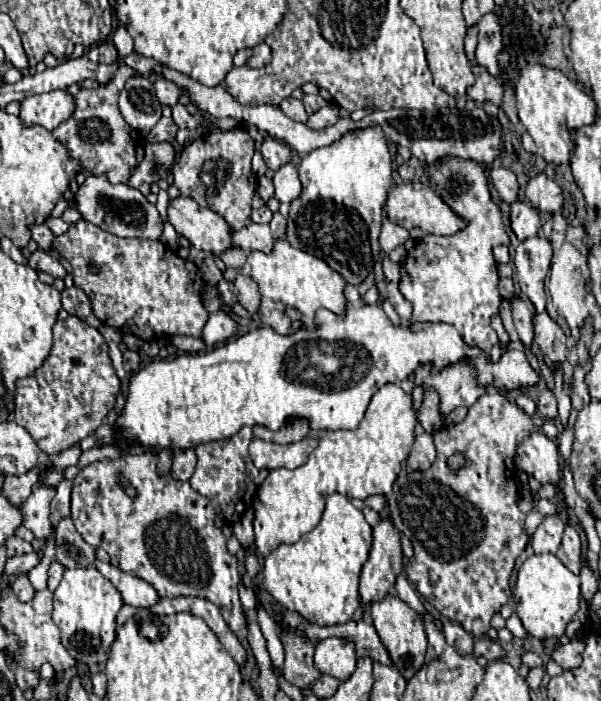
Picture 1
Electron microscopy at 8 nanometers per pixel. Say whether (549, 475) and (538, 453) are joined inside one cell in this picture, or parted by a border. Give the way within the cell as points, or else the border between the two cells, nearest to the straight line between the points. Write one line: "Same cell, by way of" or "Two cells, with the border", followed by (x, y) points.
Same cell, by way of (548, 463)

